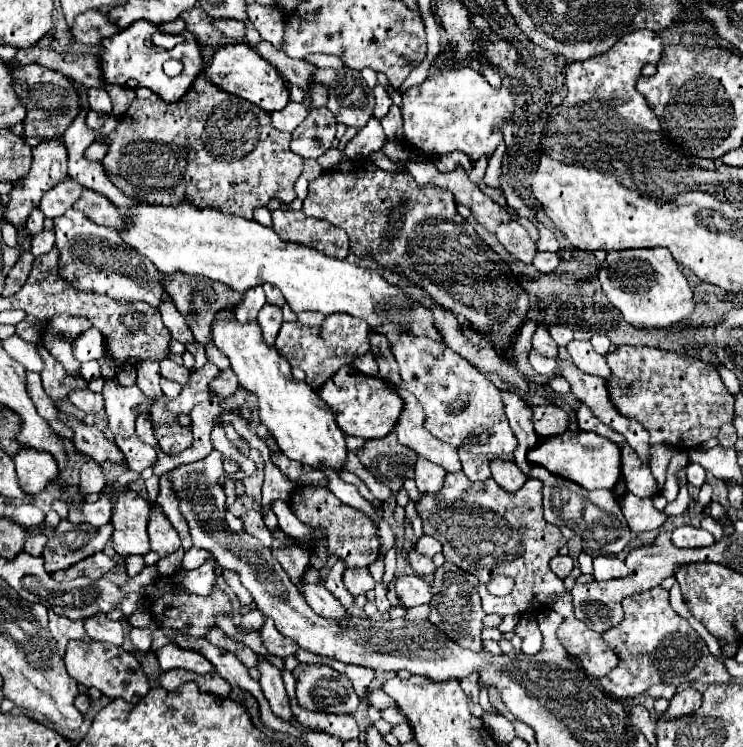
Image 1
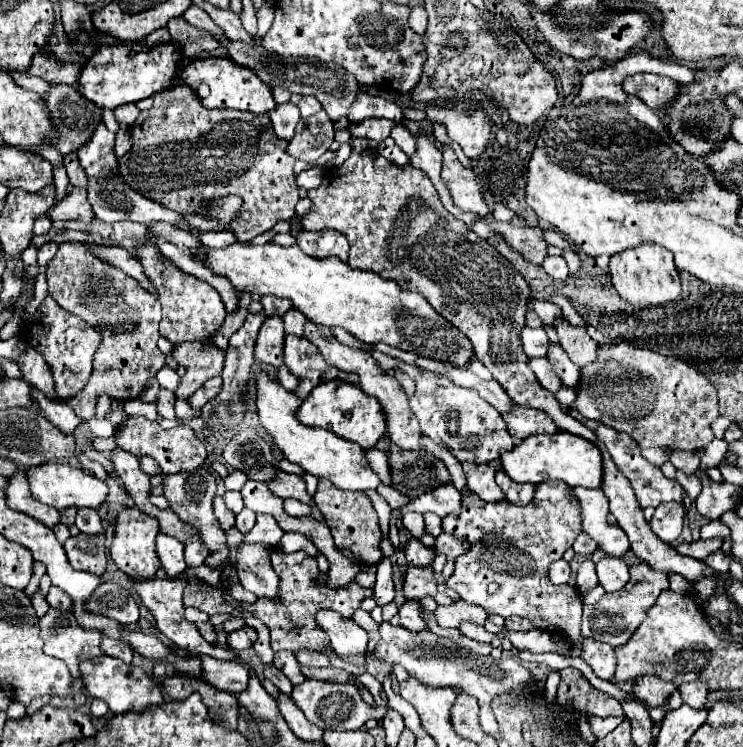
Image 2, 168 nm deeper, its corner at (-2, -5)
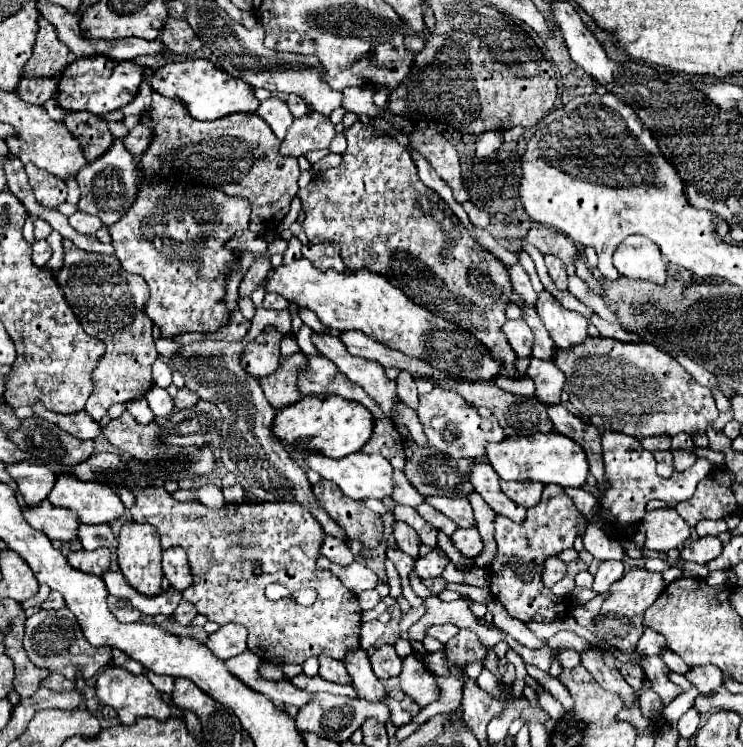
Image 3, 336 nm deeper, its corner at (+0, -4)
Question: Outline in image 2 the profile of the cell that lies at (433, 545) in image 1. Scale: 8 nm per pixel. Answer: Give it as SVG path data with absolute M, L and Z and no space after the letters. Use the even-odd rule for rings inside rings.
M441 533L437 539L435 539L435 553L443 553L445 557L449 557L449 559L455 559L455 557L459 557L461 553L465 553L467 551L467 543L463 543L463 541L459 541L457 537L453 537L453 535L449 535L449 533Z

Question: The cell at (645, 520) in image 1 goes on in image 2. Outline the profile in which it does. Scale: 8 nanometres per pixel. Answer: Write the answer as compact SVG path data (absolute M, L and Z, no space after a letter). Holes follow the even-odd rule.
M659 505L651 517L651 531L665 543L677 541L683 529L683 505Z

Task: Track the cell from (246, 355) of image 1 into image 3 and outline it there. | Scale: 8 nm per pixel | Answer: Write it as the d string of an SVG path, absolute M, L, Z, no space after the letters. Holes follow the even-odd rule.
M305 454L305 462L311 470L319 472L325 480L335 482L343 494L347 494L353 500L363 500L363 498L377 498L383 500L385 496L393 494L393 466L381 456L381 454L349 454L345 458L333 460L333 458L325 458L323 454Z

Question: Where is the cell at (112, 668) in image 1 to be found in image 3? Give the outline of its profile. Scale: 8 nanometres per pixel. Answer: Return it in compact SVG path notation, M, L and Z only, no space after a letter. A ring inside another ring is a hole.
M109 666L105 668L101 674L99 674L99 680L97 680L97 698L111 706L117 714L119 714L119 720L127 726L131 726L137 718L155 718L155 720L169 720L171 716L171 708L161 700L161 694L157 694L159 690L147 680L147 676L133 676L129 674L127 670L123 668L117 668L117 666Z

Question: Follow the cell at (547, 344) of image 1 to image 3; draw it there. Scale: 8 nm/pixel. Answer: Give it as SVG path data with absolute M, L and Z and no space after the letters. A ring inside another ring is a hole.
M507 320L501 326L509 346L513 348L513 352L517 356L531 356L531 346L533 346L533 332L529 330L529 326L525 326L525 322L521 320Z

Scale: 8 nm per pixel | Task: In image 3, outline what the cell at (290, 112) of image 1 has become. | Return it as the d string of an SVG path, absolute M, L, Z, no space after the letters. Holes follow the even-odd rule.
M267 98L267 100L263 100L259 104L259 108L255 110L255 114L269 124L269 128L275 132L275 136L279 140L285 138L287 128L293 124L293 116L291 116L287 104L283 100L279 100L279 98Z

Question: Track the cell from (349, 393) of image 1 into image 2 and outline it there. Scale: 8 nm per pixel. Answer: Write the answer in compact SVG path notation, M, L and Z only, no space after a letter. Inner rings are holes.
M345 381L319 383L319 387L315 387L315 391L311 391L299 407L299 421L309 427L329 429L347 441L359 443L363 449L375 447L375 443L379 443L387 433L387 419L383 415L383 407L379 407L379 401L357 385Z

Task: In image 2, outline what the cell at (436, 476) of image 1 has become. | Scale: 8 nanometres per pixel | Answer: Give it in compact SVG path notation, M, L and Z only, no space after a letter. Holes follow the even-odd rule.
M443 483L443 487L435 487L435 491L427 491L427 495L419 495L411 499L405 507L402 507L397 518L409 512L435 513L439 517L445 517L449 513L457 513L461 509L461 493L455 489L453 483Z

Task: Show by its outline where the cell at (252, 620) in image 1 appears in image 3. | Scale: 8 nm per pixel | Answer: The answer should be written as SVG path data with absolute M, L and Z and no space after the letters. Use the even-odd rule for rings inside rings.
M225 624L209 634L205 646L221 660L229 660L247 650L247 630L241 624Z

